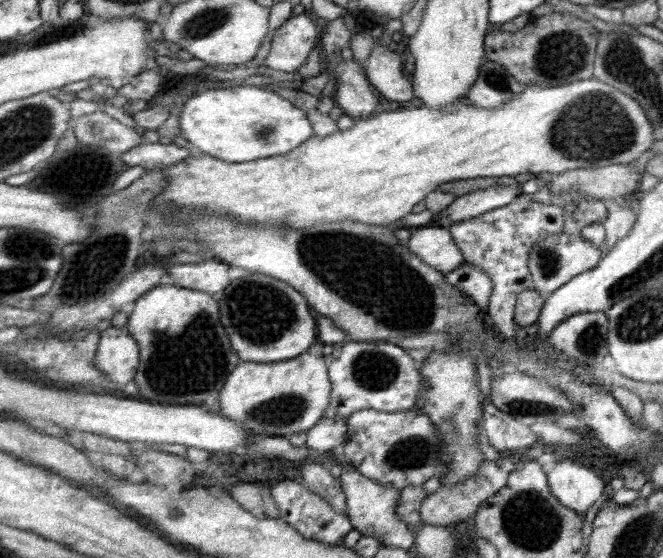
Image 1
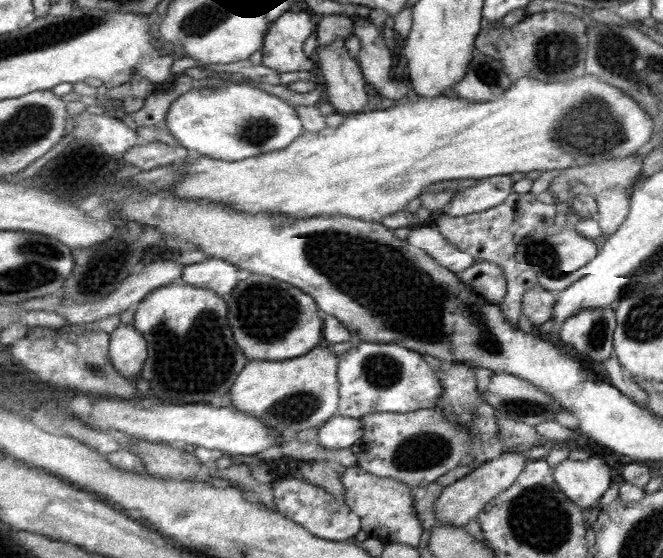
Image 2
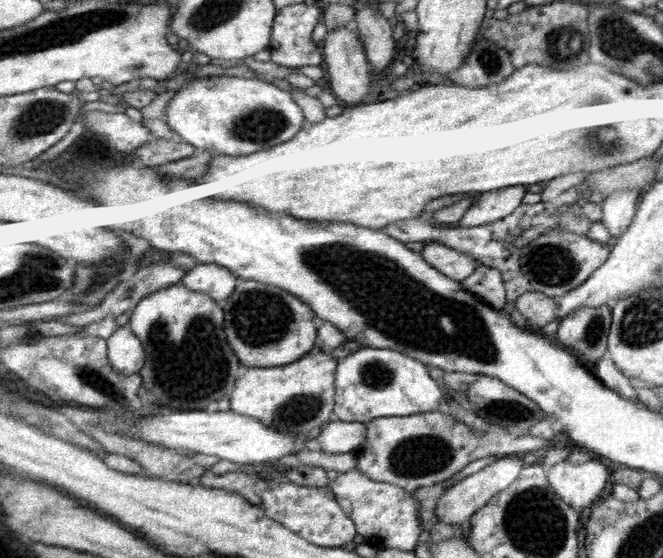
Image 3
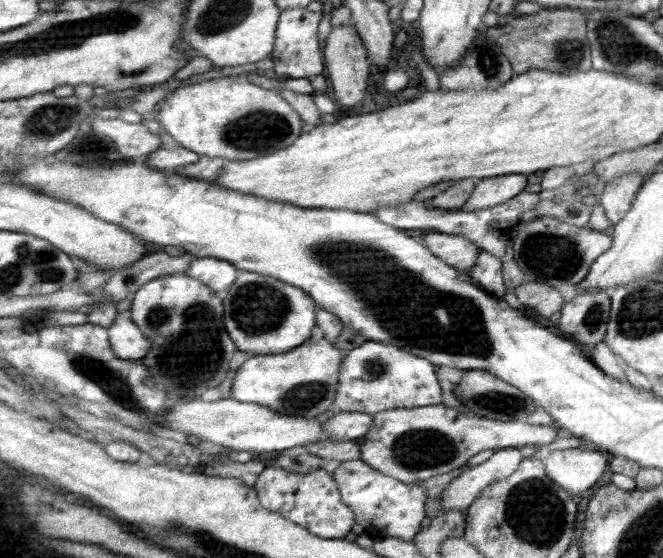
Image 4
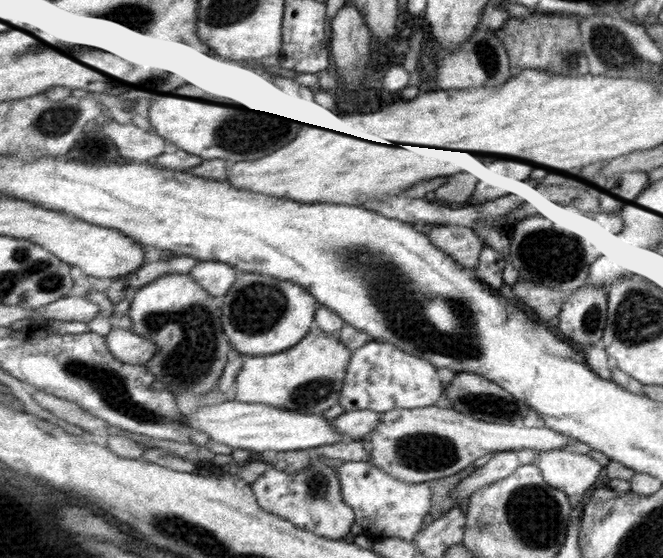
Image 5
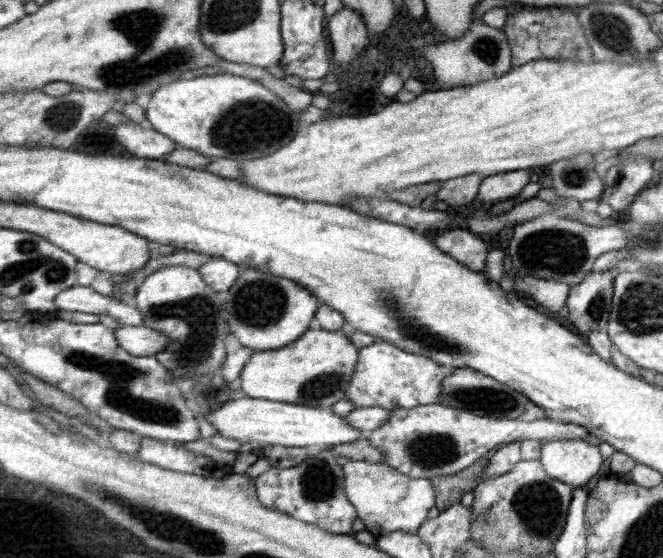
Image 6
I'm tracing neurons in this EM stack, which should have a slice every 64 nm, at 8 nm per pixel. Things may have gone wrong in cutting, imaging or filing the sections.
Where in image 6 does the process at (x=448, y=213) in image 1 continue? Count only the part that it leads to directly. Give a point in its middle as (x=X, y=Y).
(x=499, y=187)

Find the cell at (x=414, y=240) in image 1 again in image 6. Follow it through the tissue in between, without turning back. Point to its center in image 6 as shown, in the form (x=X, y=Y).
(x=472, y=252)

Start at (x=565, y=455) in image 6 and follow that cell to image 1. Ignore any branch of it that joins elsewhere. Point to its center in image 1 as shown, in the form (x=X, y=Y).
(x=577, y=485)

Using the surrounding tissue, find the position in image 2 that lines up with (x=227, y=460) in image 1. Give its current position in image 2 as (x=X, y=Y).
(x=234, y=461)

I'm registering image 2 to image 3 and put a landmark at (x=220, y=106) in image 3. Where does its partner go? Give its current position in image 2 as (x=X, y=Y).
(x=214, y=110)

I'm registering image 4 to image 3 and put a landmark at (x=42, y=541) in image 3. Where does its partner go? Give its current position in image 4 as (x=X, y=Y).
(x=41, y=534)

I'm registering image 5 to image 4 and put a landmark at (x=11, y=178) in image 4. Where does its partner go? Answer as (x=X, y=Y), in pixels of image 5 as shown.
(x=8, y=182)

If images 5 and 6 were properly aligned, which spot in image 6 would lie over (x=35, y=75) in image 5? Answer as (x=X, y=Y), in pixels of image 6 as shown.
(x=37, y=71)

